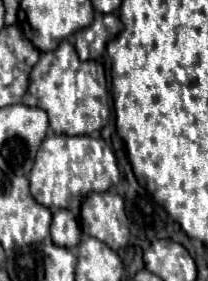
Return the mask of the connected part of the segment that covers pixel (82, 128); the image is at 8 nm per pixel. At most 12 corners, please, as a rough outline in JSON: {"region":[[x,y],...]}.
{"region":[[63,40],[41,52],[23,104],[55,134],[93,134],[111,108],[105,70]]}

